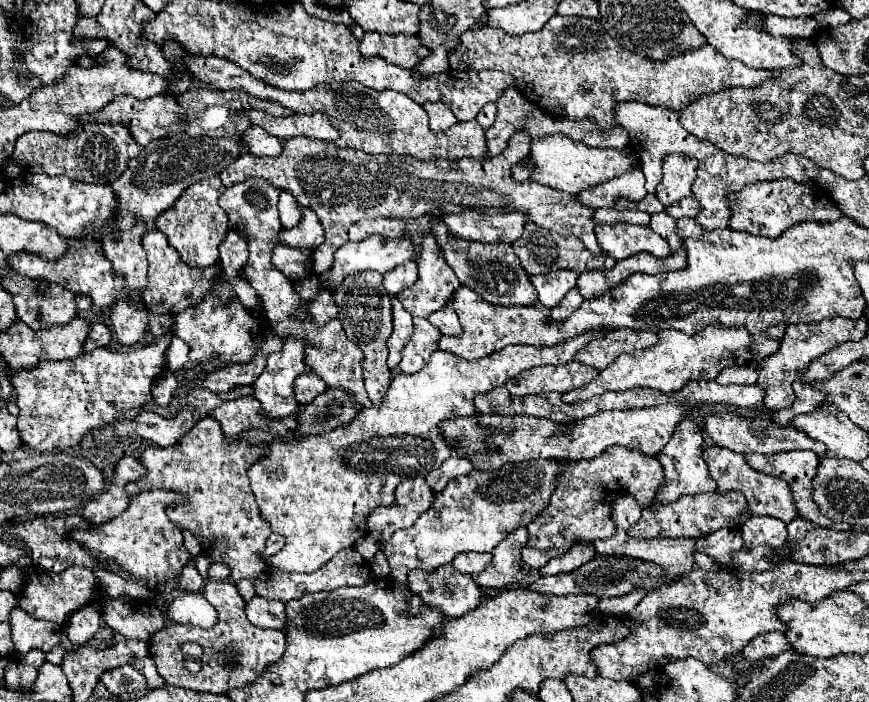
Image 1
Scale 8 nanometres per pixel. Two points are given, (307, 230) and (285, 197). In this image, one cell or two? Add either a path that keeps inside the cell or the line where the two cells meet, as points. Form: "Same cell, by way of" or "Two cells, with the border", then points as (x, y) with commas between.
Two cells, with the border (283, 228), (294, 228), (297, 227), (297, 224), (301, 223), (301, 220), (303, 219), (303, 215), (301, 214), (301, 207)

